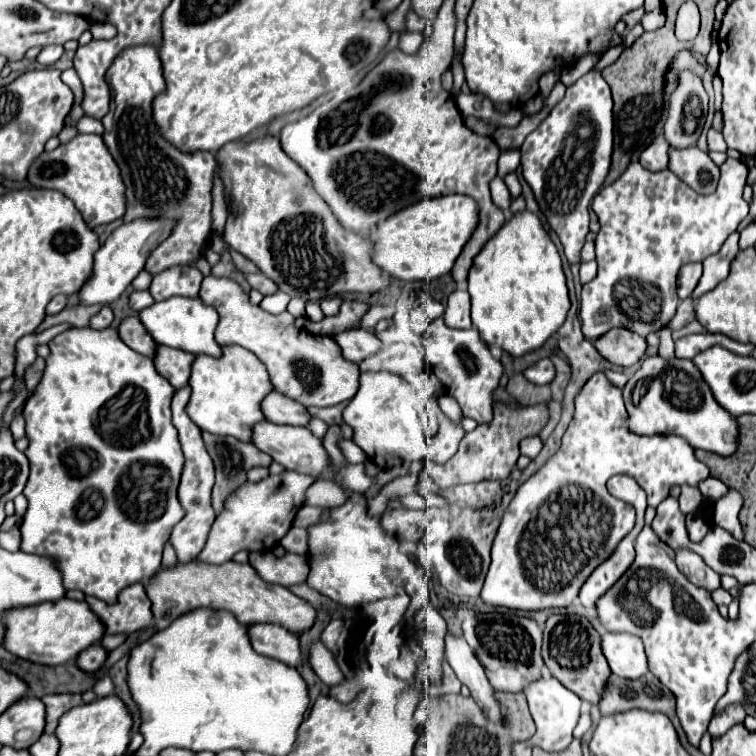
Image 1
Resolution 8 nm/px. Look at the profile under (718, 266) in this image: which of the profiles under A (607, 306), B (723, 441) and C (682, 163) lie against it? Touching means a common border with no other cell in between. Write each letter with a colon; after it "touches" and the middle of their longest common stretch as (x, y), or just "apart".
A: touches (721, 247)
B: apart
C: apart

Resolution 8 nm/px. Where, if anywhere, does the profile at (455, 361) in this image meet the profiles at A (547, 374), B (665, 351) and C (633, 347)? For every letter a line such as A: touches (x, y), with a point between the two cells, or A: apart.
A: apart
B: apart
C: apart

